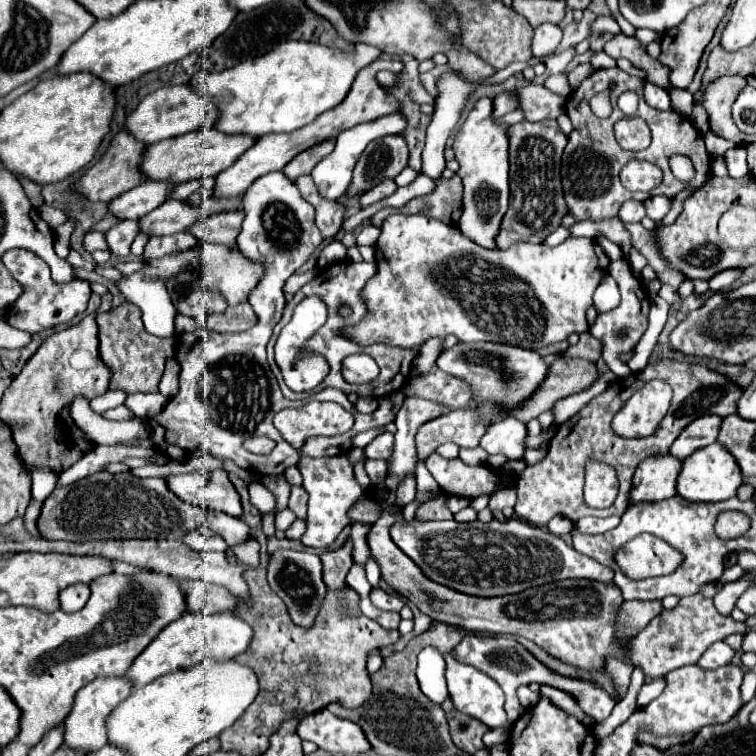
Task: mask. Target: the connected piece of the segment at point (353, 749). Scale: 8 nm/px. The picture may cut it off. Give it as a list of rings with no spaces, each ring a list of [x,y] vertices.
[[[327,709],[309,713],[299,723],[299,737],[317,743],[317,747],[333,755],[361,755],[371,749],[363,731],[353,721],[339,719]]]

